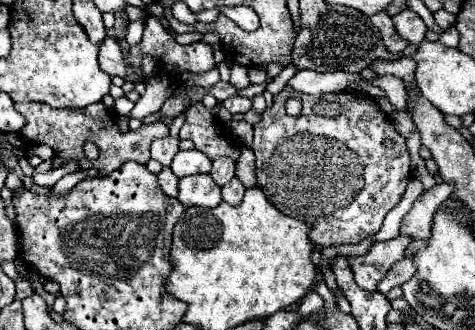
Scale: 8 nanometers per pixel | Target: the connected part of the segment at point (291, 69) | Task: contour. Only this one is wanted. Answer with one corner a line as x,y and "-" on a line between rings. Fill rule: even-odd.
289,64
285,67
278,76
267,84
267,91
282,91
287,82
297,73
298,69
295,65

